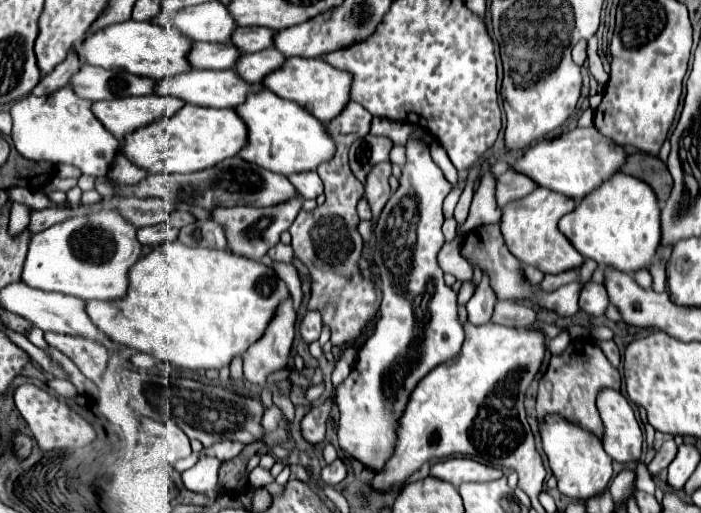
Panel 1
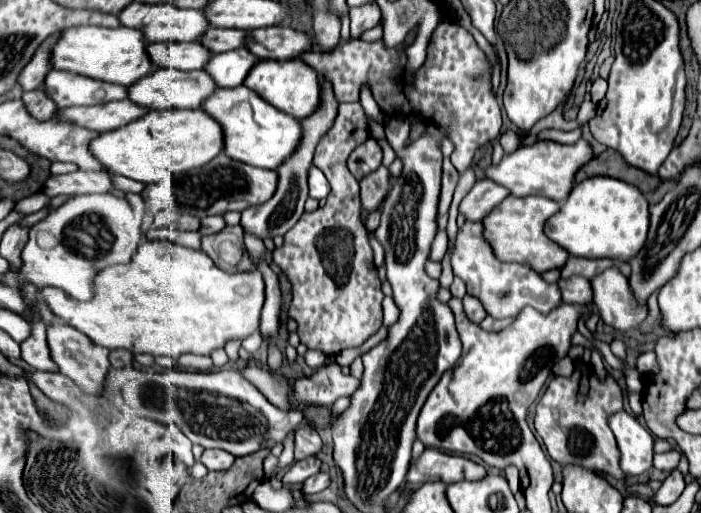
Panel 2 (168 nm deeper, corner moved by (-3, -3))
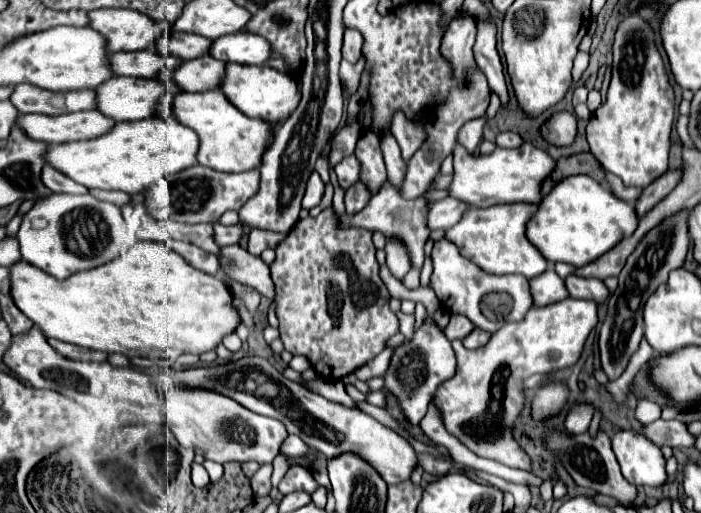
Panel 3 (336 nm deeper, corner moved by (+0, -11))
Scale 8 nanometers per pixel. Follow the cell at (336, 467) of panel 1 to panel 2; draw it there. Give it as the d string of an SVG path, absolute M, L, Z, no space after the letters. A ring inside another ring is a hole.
M318 472L318 474L310 476L308 480L304 480L304 484L302 484L302 494L318 494L318 492L322 492L324 488L328 488L328 484L330 484L330 476Z

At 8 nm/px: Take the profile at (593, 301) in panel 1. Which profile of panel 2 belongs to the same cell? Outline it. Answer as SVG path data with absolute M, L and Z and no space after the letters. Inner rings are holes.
M570 276L568 280L558 280L558 288L562 288L562 302L568 304L590 304L592 302L592 288L586 278Z

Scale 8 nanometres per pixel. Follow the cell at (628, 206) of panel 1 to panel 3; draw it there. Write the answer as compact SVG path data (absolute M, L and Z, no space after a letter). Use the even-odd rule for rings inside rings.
M569 176L539 204L537 214L527 224L527 238L549 262L565 262L579 268L613 250L623 238L629 238L637 222L633 204L617 198L589 176Z

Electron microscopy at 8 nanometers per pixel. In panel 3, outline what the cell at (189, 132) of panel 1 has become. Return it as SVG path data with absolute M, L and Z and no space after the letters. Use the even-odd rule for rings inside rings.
M177 118L139 120L139 122L119 122L107 134L83 140L83 142L65 142L51 146L45 154L47 164L61 170L75 182L87 188L103 190L123 190L127 194L139 194L153 186L153 180L159 176L175 176L177 172L197 164L199 136L191 128L183 126Z

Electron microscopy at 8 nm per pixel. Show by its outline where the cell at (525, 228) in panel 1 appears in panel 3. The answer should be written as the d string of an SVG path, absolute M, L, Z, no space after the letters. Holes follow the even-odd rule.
M497 204L491 208L471 208L459 224L445 232L445 238L457 244L461 254L491 274L523 274L535 278L549 266L545 256L527 240L525 230L537 204Z

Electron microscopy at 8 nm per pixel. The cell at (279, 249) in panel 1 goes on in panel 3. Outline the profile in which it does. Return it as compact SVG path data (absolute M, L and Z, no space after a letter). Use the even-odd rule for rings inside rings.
M252 229L249 234L247 250L255 256L259 256L266 249L275 249L279 244L279 240L283 240L283 236L273 234L268 230Z

